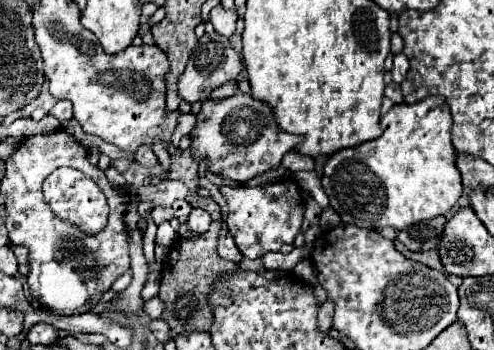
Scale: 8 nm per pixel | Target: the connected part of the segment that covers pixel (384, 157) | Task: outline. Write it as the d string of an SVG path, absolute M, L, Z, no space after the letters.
M425 97L411 105L393 105L391 111L381 117L381 127L383 135L379 139L337 151L327 159L323 167L323 189L329 197L329 205L339 213L343 223L365 229L393 227L401 231L419 221L447 215L463 193L461 175L455 167L455 149L451 143L451 111L447 101L443 97Z

